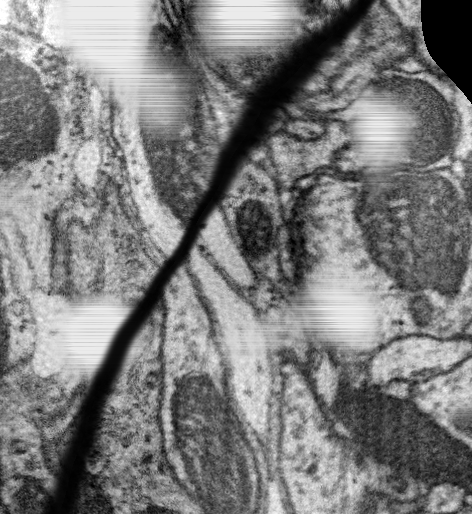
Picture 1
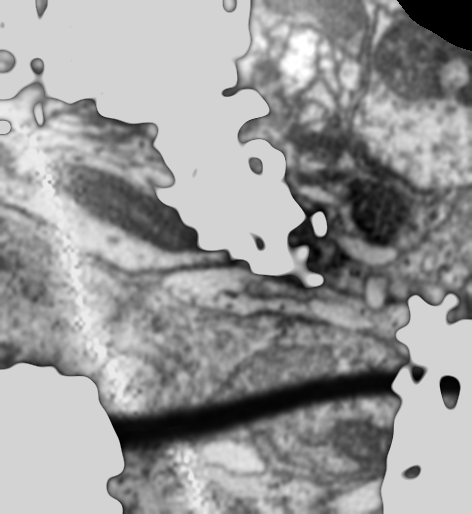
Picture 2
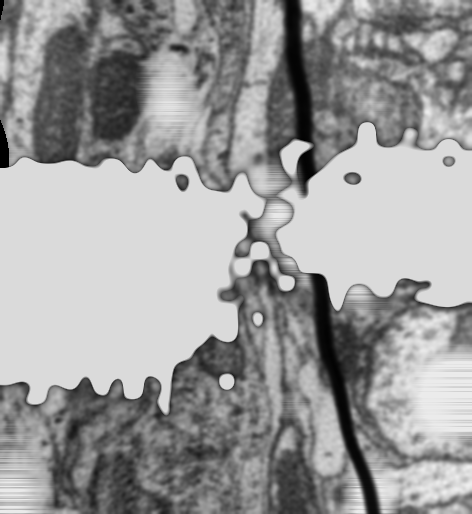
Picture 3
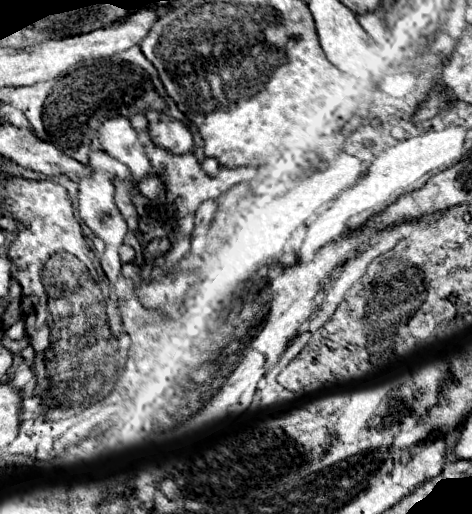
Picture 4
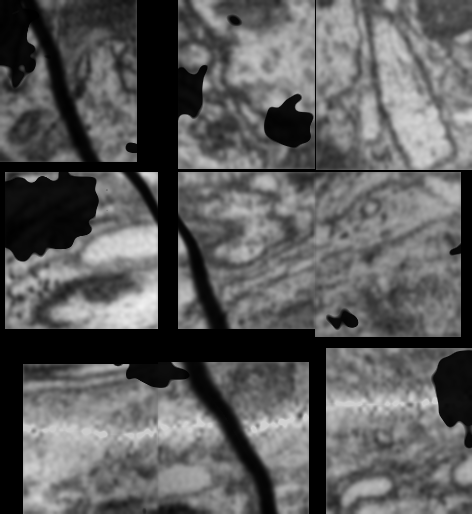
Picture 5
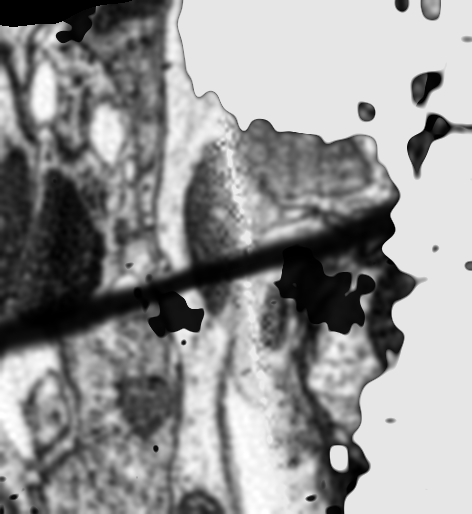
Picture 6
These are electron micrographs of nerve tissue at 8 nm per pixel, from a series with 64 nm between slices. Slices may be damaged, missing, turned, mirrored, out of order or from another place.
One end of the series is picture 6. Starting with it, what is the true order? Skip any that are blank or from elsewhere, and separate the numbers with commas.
6, 1, 4, 3, 2, 5

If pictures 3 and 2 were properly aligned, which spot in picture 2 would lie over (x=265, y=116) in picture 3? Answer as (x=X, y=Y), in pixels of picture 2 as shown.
(x=103, y=225)

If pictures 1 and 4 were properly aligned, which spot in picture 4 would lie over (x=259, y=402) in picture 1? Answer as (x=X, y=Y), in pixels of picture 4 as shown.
(x=448, y=134)

